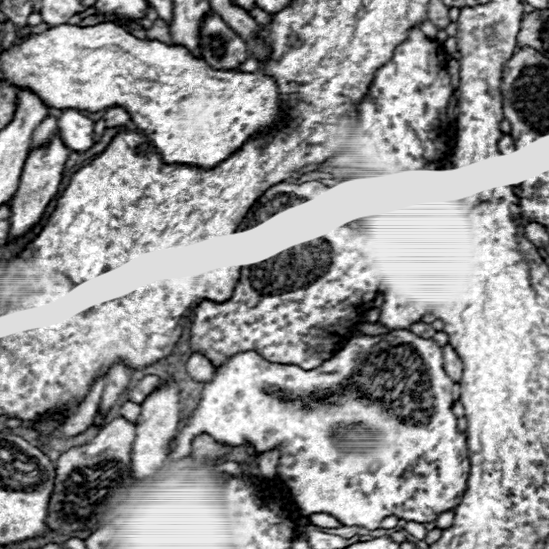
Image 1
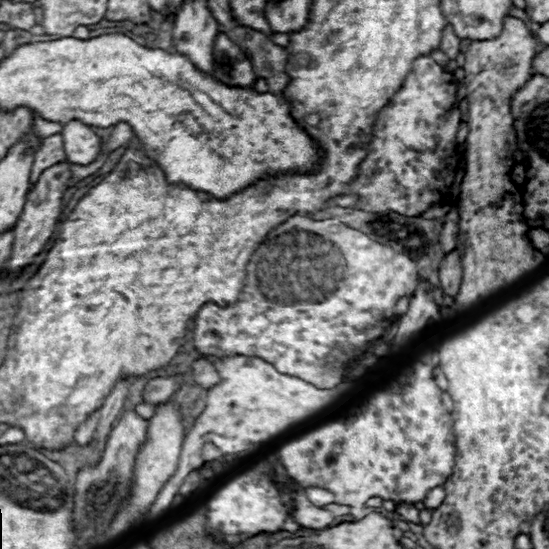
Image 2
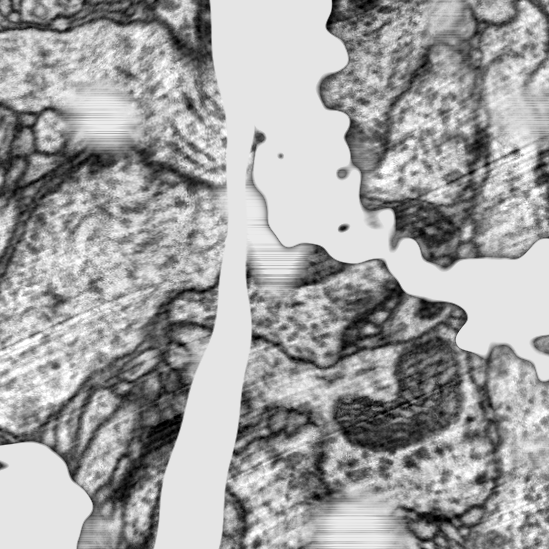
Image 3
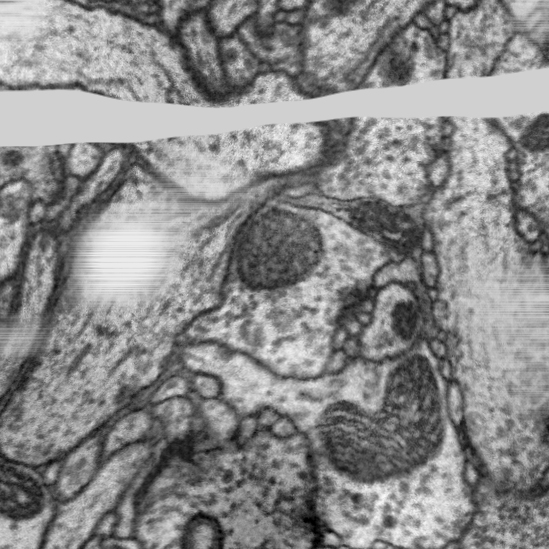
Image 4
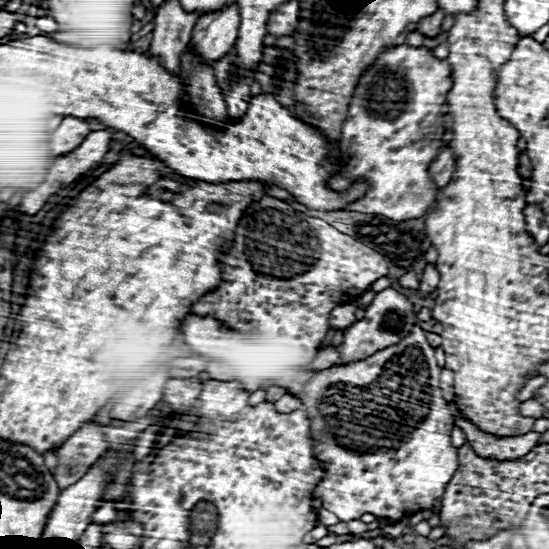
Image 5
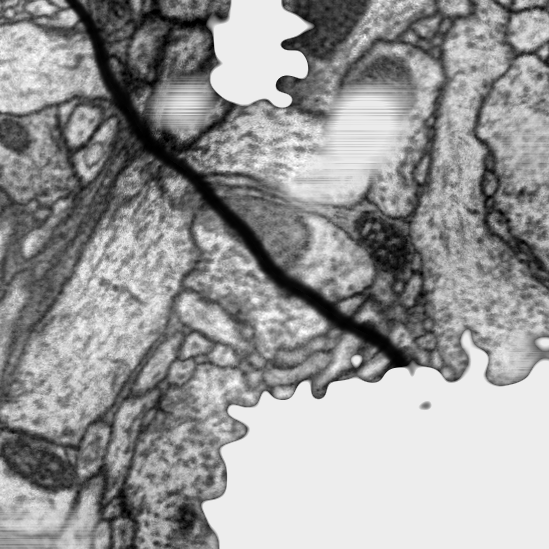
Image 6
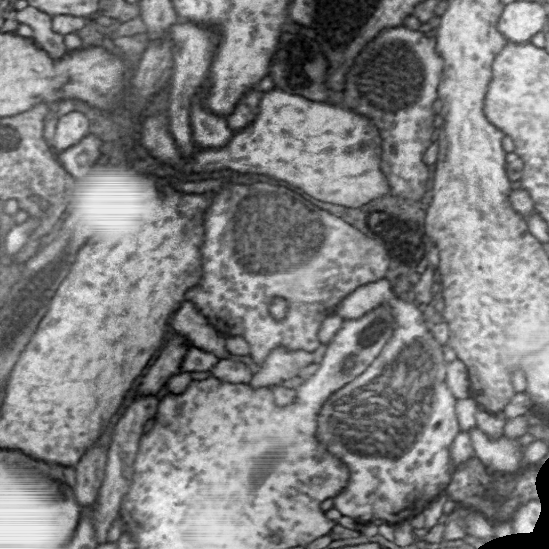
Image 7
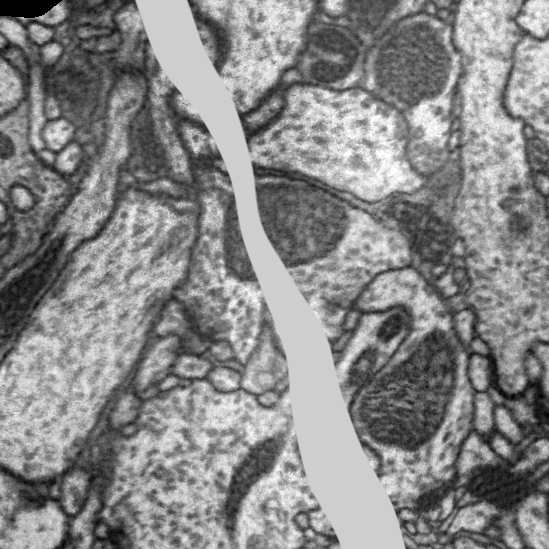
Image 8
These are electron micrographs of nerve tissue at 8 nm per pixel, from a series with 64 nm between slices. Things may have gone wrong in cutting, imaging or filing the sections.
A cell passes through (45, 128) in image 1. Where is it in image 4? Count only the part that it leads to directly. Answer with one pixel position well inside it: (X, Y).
(38, 213)

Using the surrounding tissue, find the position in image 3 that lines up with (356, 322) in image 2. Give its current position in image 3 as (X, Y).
(362, 294)

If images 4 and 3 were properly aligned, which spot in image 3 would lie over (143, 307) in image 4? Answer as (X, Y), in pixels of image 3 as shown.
(116, 278)

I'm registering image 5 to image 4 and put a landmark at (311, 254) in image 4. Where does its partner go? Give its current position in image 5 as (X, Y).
(312, 256)

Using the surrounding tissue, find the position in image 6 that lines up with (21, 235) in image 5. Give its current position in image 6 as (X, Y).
(54, 240)

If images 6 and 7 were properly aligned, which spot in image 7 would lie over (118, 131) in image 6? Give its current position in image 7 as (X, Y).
(108, 144)

